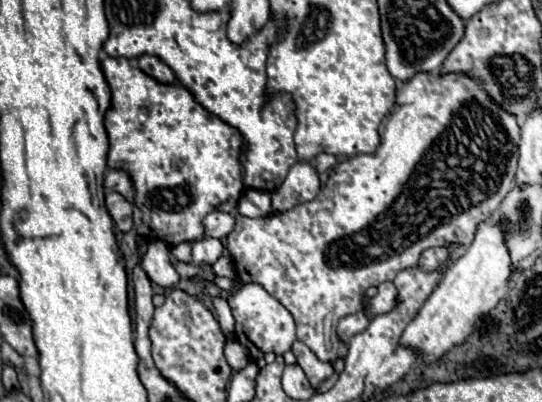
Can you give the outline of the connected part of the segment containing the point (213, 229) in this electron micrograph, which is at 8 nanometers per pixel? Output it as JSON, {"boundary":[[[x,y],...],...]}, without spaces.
{"boundary":[[[214,211],[204,219],[204,229],[208,237],[216,237],[216,239],[224,239],[228,235],[228,231],[232,231],[234,227],[234,217],[230,213],[224,211]]]}

